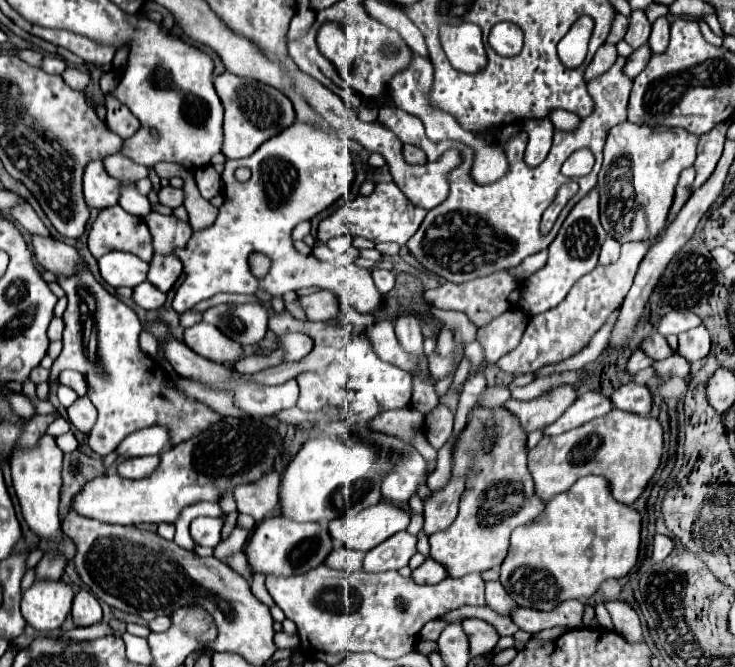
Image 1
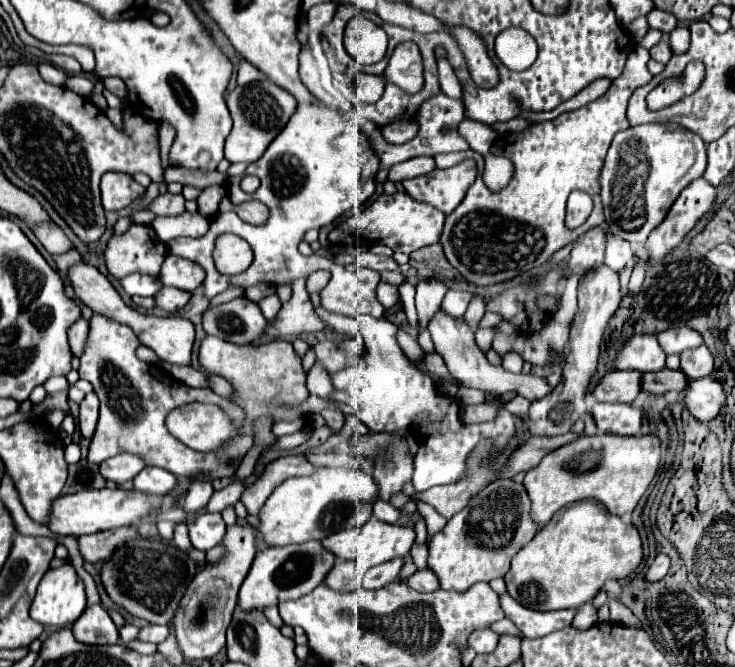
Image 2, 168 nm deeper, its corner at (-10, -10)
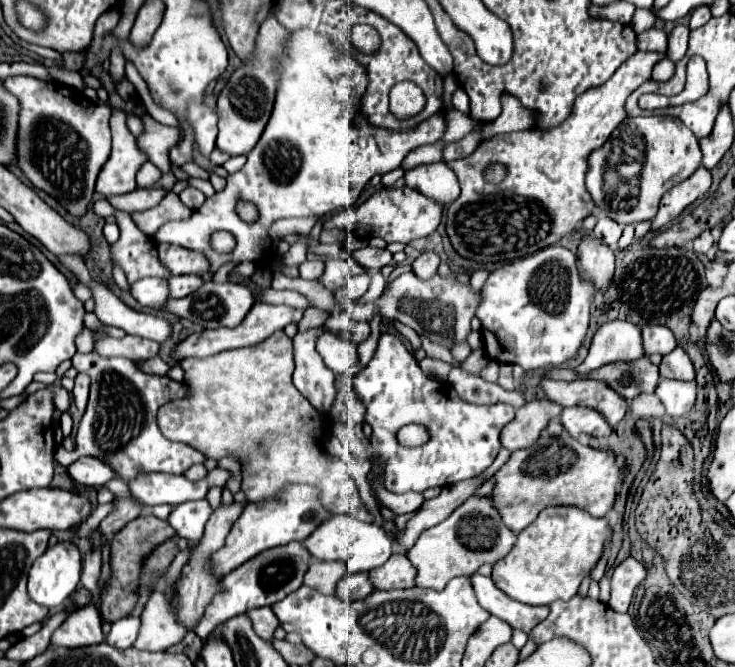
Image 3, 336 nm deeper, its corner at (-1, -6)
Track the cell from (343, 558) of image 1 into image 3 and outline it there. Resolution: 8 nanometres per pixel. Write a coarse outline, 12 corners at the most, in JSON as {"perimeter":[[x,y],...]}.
{"perimeter":[[314,559],[304,585],[334,595],[348,573],[342,561]]}

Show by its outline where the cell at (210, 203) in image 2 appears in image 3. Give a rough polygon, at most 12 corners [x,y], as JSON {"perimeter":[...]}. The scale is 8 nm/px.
{"perimeter":[[186,187],[180,201],[192,211],[200,209],[204,197],[198,189]]}

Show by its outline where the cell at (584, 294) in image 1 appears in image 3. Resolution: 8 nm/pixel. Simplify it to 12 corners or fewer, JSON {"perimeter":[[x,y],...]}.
{"perimeter":[[704,167],[674,185],[660,201],[652,231],[674,221],[710,189]]}

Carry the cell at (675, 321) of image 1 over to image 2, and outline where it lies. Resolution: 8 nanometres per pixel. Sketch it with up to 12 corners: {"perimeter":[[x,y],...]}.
{"perimeter":[[669,327],[657,335],[667,355],[703,345],[689,327]]}

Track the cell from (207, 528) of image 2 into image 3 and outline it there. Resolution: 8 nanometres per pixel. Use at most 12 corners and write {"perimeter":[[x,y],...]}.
{"perimeter":[[206,499],[186,501],[168,517],[178,537],[196,545],[212,515]]}

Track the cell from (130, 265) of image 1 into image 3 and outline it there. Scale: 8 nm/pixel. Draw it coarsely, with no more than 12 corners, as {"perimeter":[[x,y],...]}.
{"perimeter":[[144,277],[132,285],[132,297],[152,309],[168,299],[166,279]]}

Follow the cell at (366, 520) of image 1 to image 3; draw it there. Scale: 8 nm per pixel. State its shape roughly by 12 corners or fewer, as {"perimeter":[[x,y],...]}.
{"perimeter":[[334,515],[304,541],[312,557],[350,573],[386,563],[392,537]]}

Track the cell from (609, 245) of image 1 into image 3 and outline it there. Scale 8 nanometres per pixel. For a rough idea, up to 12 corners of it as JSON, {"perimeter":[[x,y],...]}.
{"perimeter":[[598,217],[592,233],[610,249],[622,235],[622,227],[614,219]]}

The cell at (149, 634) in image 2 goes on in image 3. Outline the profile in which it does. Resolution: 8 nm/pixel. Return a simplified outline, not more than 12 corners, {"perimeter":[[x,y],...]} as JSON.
{"perimeter":[[138,617],[112,623],[108,643],[118,649],[134,645],[140,631]]}

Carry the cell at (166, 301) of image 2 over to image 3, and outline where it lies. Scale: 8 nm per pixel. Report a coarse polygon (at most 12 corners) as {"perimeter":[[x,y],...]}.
{"perimeter":[[198,275],[168,279],[170,297],[194,293],[202,285]]}

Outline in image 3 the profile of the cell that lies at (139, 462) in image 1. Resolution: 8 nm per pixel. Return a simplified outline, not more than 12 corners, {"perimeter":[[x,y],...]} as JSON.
{"perimeter":[[216,467],[202,481],[140,473],[128,481],[136,501],[180,505],[224,487],[230,471]]}

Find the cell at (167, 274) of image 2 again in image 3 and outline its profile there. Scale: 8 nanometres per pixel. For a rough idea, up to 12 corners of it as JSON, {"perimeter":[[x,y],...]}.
{"perimeter":[[160,243],[160,263],[172,275],[202,275],[204,255]]}

